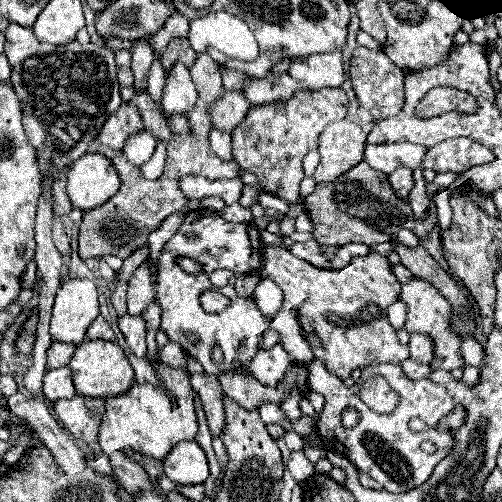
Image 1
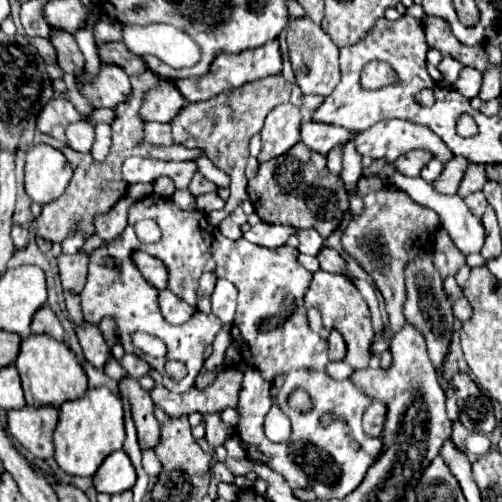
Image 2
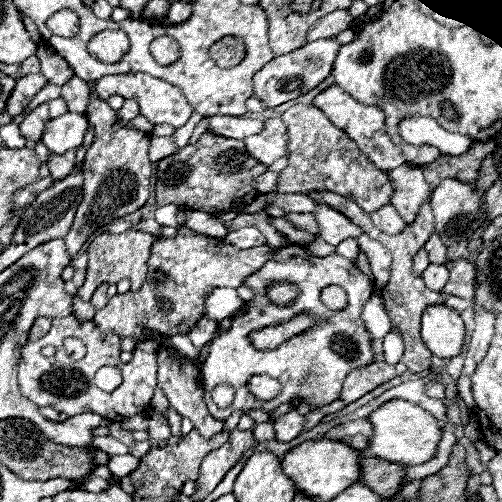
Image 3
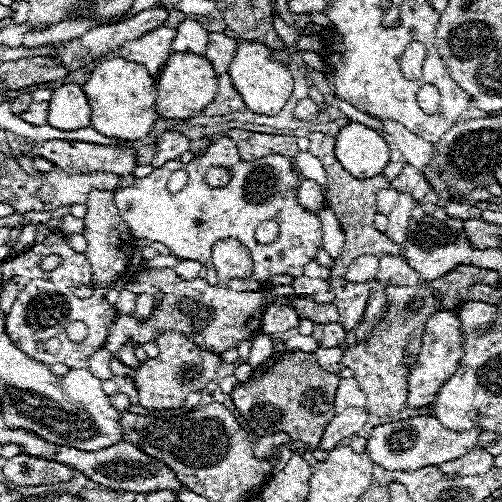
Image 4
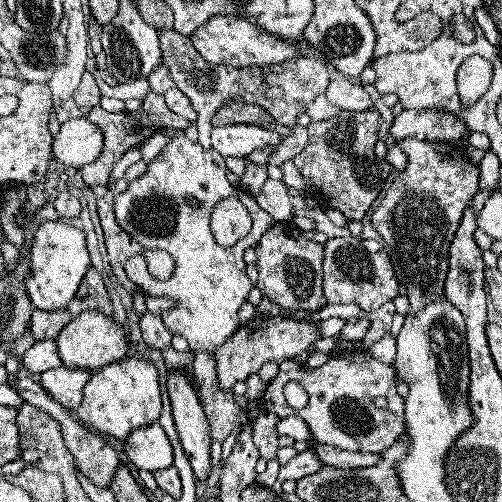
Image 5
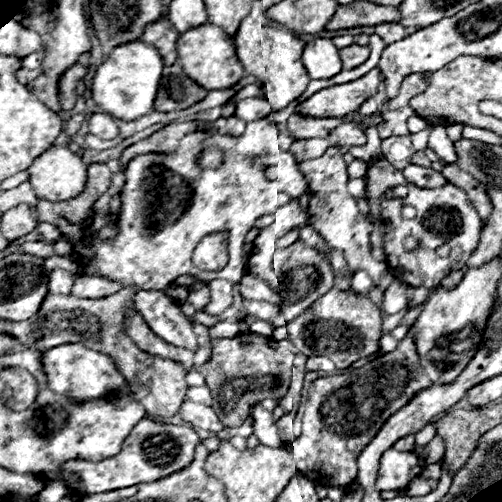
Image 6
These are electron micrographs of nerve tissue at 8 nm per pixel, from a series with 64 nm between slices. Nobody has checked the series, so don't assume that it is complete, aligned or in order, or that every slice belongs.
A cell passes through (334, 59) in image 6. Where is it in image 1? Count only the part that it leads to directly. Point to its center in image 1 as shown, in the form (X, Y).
(187, 465)

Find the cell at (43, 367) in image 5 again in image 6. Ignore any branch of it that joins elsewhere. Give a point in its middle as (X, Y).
(187, 11)

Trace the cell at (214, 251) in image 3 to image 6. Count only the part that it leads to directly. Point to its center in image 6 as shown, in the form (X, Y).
(290, 282)

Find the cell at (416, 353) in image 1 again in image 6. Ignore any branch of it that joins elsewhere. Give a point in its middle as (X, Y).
(330, 207)

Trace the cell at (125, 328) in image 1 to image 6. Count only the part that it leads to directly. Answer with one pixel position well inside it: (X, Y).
(257, 108)

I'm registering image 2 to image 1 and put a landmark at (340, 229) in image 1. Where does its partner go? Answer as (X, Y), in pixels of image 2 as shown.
(280, 213)

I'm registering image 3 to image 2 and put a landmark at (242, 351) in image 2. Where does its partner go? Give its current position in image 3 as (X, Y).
(173, 337)

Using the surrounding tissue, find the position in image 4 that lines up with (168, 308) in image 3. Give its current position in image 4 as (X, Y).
(181, 301)

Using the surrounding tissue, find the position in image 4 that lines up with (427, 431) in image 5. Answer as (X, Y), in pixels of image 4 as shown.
(17, 368)

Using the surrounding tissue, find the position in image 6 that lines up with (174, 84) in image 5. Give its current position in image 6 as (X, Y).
(75, 300)

